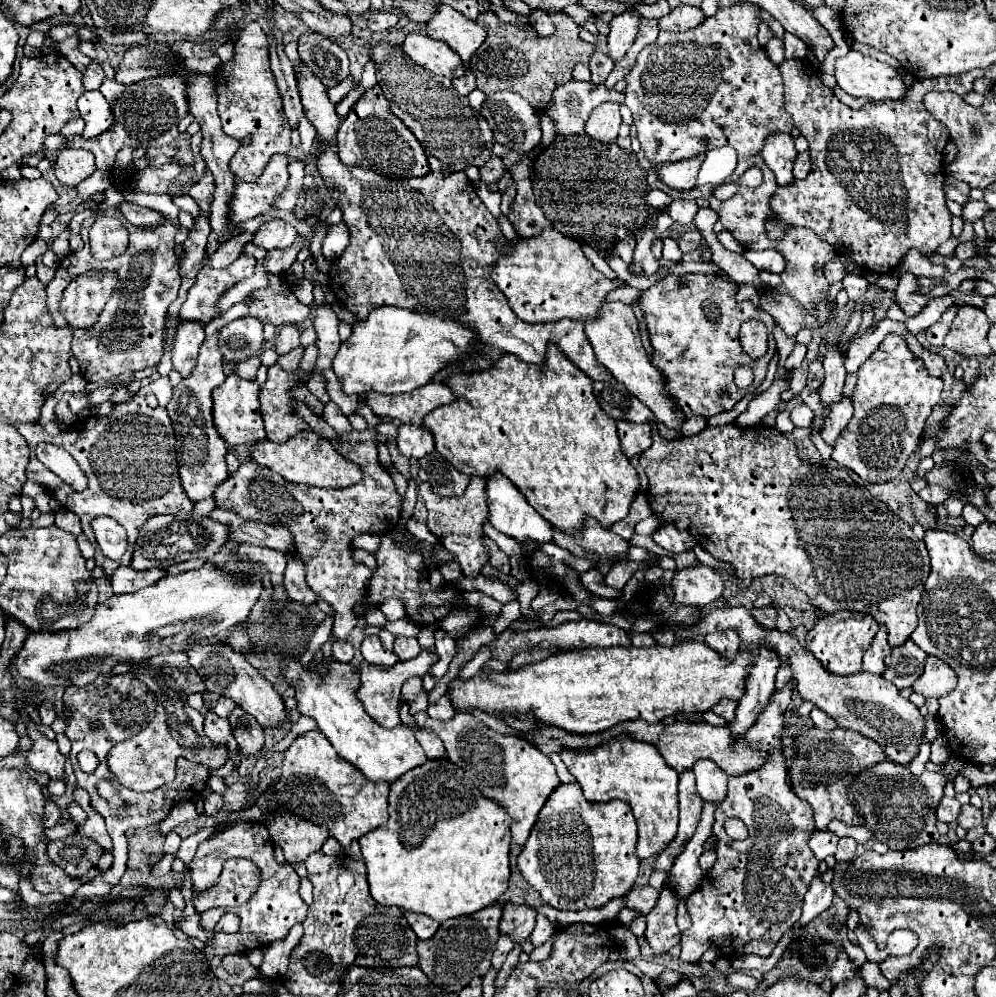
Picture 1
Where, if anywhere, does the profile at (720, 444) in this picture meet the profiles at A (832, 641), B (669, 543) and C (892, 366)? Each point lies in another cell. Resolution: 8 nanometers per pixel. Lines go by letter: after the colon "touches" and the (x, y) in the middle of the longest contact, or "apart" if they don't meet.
A: touches (856, 611)
B: touches (692, 535)
C: touches (859, 477)

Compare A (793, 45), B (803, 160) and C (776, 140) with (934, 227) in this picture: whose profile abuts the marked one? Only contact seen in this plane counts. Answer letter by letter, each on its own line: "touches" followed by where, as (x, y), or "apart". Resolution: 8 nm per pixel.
A: touches (795, 59)
B: touches (810, 167)
C: touches (787, 185)

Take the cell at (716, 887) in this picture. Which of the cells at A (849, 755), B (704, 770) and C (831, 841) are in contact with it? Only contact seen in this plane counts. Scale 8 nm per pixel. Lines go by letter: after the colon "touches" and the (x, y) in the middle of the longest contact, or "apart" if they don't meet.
A: touches (801, 798)
B: touches (726, 790)
C: touches (810, 848)

